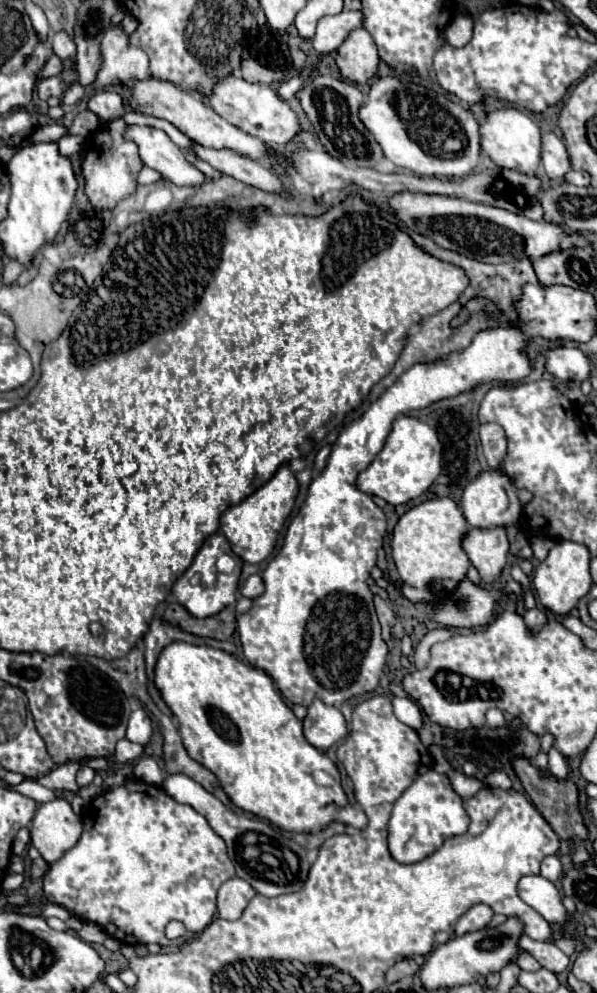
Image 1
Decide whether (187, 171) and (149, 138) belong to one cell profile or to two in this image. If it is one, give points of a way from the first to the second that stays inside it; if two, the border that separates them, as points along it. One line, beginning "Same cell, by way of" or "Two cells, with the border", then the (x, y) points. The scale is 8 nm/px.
Same cell, by way of (159, 148)

